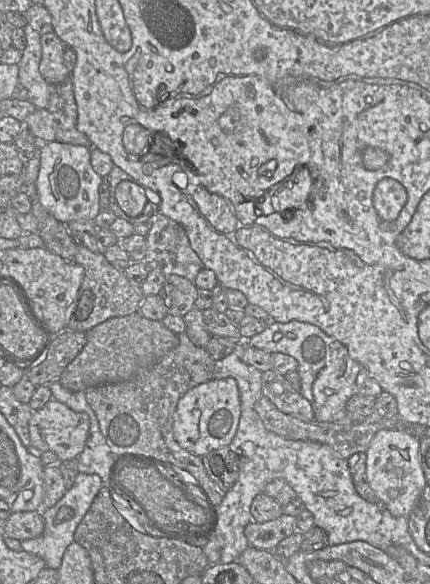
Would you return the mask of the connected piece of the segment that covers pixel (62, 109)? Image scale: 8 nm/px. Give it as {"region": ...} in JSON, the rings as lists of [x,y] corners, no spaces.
{"region":[[[71,75],[55,85],[49,97],[47,110],[54,118],[57,142],[92,148],[89,138],[77,129],[78,112]]]}

